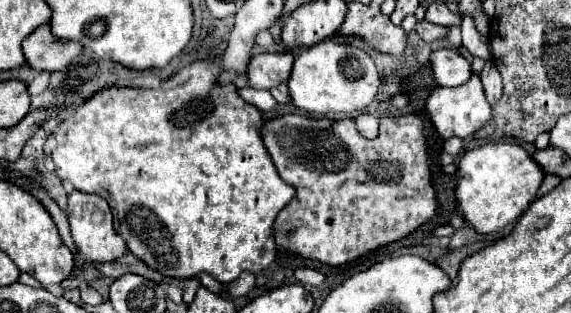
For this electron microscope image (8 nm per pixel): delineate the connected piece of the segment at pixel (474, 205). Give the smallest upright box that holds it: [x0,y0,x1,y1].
[458,143,544,233]

